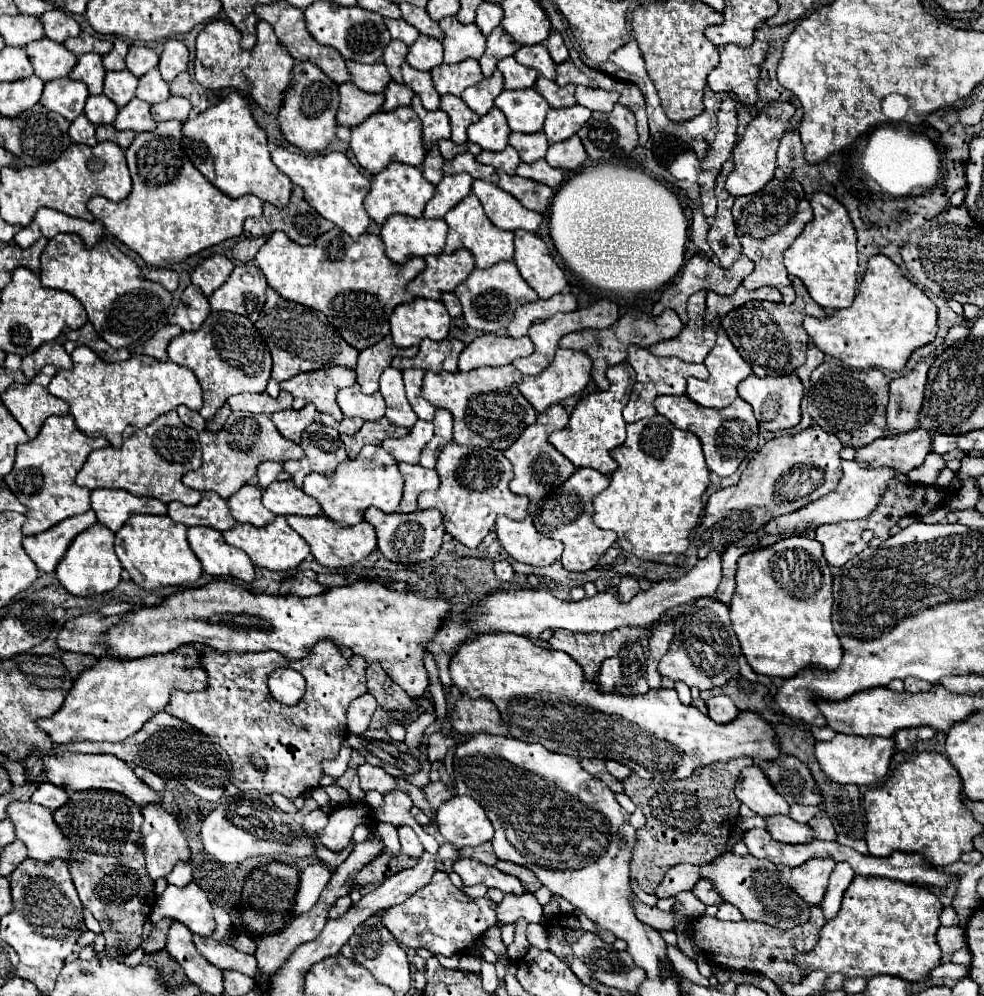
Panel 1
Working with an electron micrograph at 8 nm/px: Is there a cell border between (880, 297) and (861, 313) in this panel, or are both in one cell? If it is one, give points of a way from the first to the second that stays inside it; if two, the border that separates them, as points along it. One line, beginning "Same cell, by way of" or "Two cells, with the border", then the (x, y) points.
Same cell, by way of (869, 303)

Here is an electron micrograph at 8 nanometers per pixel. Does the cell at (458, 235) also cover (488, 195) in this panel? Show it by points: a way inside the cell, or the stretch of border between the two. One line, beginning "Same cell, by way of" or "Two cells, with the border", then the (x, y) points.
Two cells, with the border (472, 193), (479, 198), (487, 218), (497, 228), (514, 231)

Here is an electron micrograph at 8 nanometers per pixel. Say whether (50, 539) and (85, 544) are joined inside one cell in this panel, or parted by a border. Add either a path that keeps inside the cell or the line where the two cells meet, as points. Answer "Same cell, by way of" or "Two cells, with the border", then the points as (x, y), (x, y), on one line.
Two cells, with the border (54, 572), (61, 558), (67, 553), (67, 548), (73, 543), (73, 540), (81, 532), (92, 527), (98, 521)

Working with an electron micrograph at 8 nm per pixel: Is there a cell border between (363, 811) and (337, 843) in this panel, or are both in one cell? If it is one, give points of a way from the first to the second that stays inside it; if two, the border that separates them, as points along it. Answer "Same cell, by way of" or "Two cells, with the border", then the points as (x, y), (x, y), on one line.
Same cell, by way of (345, 824)

